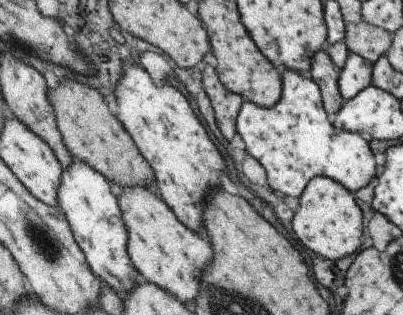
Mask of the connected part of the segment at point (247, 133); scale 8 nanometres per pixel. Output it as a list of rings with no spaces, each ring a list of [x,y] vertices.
[[[286,69],[281,78],[283,90],[278,103],[263,108],[245,100],[236,122],[247,152],[265,167],[270,187],[284,197],[299,198],[316,176],[331,177],[351,192],[375,182],[376,160],[369,139],[358,132],[336,129],[328,121],[321,89],[310,76]]]

